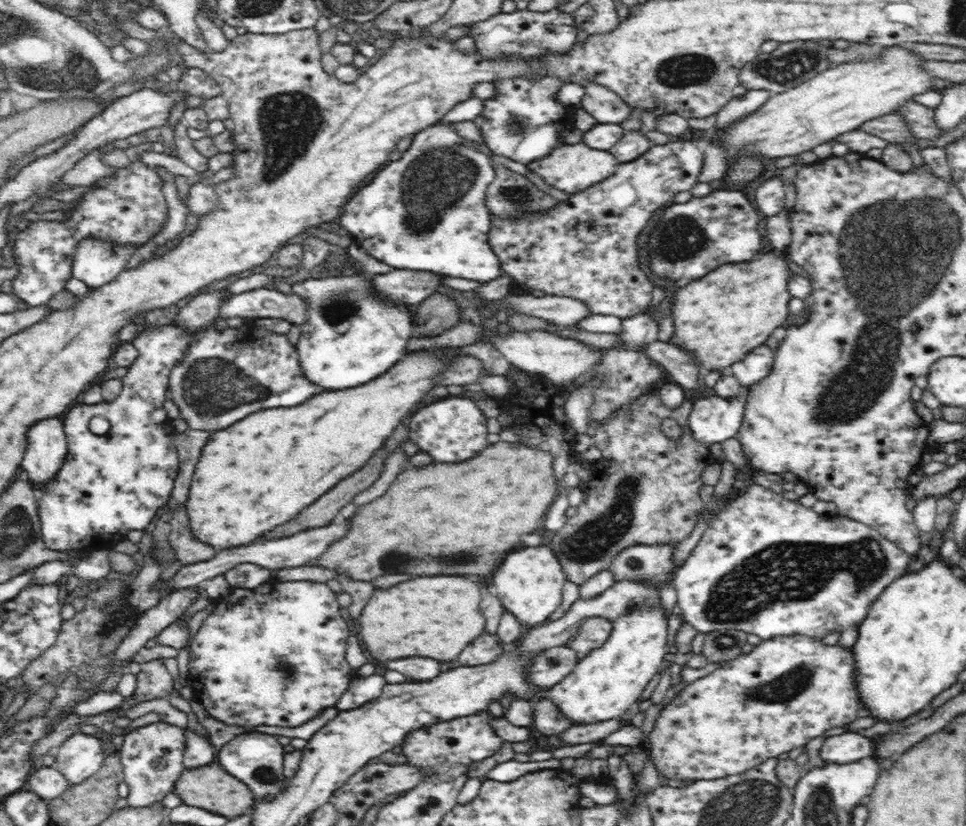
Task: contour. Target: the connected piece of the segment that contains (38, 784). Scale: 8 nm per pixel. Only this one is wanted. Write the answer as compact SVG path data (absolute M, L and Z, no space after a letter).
M38 764L27 778L25 789L47 801L60 796L69 787L66 777L54 766L45 767Z

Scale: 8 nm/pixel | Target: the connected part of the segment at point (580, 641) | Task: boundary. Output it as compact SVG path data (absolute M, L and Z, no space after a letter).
M587 618L579 633L570 642L570 649L576 651L578 660L588 656L591 650L599 649L611 637L612 623L604 618Z

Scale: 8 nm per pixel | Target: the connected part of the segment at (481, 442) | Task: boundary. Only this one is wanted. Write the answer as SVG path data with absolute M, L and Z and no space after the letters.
M448 396L421 407L409 422L409 440L436 462L464 462L488 446L488 419L471 399Z

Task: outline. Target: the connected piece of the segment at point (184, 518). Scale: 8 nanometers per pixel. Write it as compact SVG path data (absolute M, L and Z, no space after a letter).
M178 507L171 521L171 533L169 534L170 546L176 553L177 560L186 564L196 564L206 562L218 552L209 548L208 545L201 544L189 531L189 519L187 509Z

